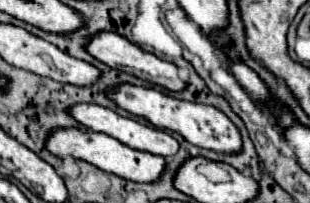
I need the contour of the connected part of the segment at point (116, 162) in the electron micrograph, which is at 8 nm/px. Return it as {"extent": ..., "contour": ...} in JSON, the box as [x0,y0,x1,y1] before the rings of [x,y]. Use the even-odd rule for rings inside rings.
{"extent":[45,127,165,183],"contour":[[[67,127],[67,129],[53,129],[47,139],[45,139],[45,149],[49,153],[53,153],[55,157],[59,159],[65,159],[67,155],[75,157],[75,159],[81,159],[81,161],[87,161],[103,171],[109,171],[109,173],[115,173],[123,179],[129,179],[129,181],[141,181],[141,183],[151,183],[151,181],[157,181],[163,167],[165,167],[165,159],[163,157],[157,157],[157,155],[151,155],[151,153],[145,153],[145,151],[137,151],[137,149],[131,149],[127,145],[121,145],[121,141],[105,135],[105,133],[93,133],[93,131],[81,131],[77,127]]]}

